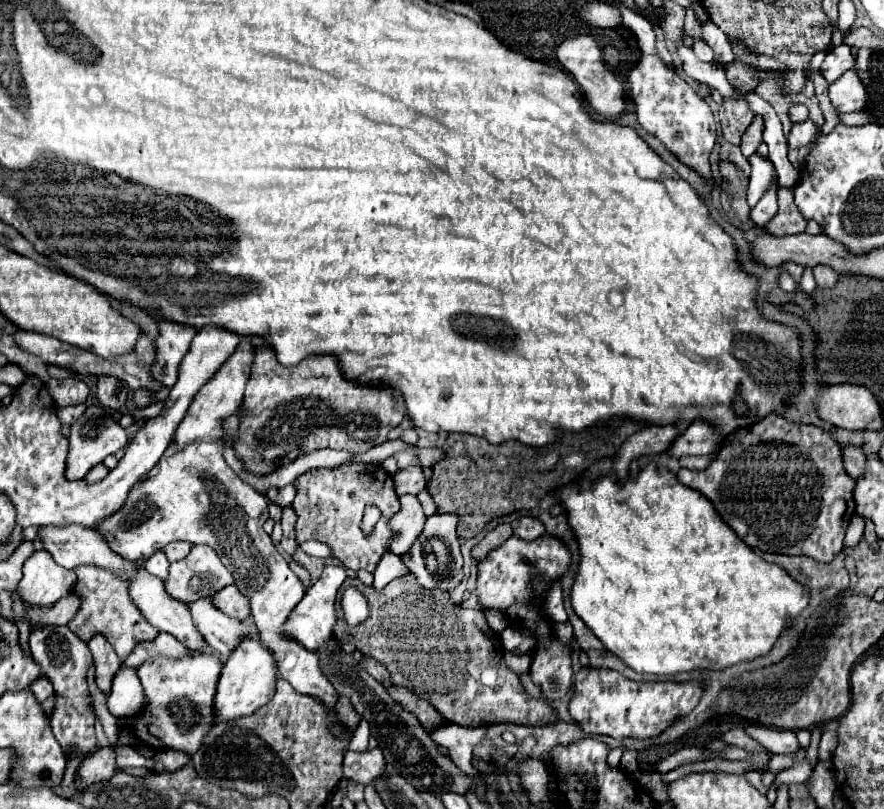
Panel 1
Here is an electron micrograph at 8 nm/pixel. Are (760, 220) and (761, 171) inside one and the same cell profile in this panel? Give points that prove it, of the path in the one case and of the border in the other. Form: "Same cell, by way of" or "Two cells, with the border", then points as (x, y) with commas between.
Two cells, with the border (751, 209), (756, 206), (759, 200), (764, 196), (764, 194), (766, 194), (766, 192), (768, 192), (768, 190), (770, 190), (772, 186), (778, 185)

